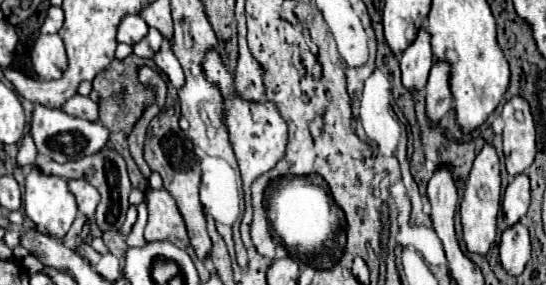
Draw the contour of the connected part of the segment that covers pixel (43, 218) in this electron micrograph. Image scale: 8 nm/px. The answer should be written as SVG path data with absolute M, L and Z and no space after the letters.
M35 164L25 168L25 194L23 194L25 214L35 222L41 224L51 236L65 236L69 226L73 224L77 216L77 204L75 196L71 196L67 188L67 180L61 176L47 176L43 174Z

